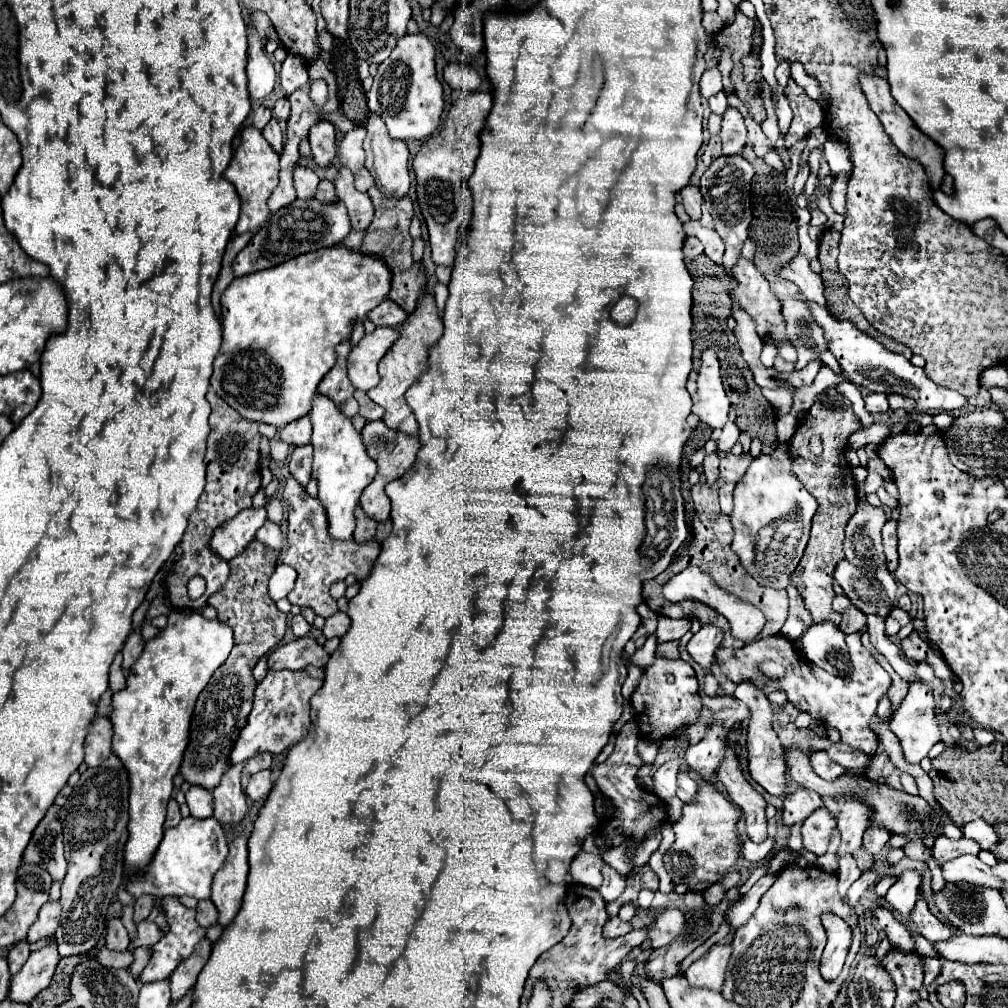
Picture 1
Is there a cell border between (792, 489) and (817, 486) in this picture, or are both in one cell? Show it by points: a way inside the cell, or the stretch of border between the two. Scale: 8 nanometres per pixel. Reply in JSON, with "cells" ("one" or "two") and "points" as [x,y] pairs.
{"cells":"two","points":[[792,462],[792,472],[798,477],[798,480],[802,481],[804,488],[810,492],[818,503],[816,514]]}

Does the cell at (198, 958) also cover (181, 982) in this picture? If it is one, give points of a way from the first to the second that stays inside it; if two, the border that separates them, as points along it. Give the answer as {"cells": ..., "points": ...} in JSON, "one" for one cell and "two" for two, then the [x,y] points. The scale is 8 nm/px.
{"cells":"one","points":[[193,972]]}

